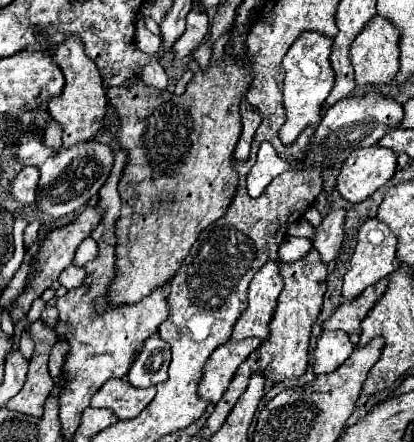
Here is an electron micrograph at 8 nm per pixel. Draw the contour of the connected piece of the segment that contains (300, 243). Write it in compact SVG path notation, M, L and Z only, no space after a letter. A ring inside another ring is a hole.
M288 236L280 248L278 248L278 258L284 262L290 260L298 260L304 254L308 254L308 250L312 248L312 240L310 238L296 238L296 236Z

